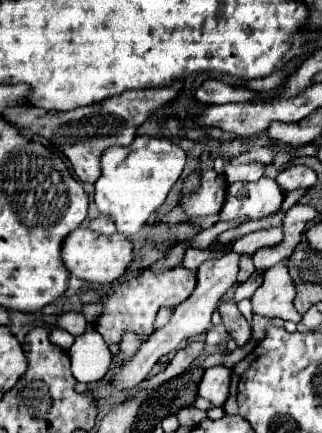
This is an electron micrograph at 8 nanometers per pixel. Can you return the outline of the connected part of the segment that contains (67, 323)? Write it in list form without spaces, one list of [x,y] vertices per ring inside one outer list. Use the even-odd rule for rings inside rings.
[[[64,313],[64,315],[60,315],[56,325],[66,329],[72,335],[82,335],[86,331],[86,319],[82,313]]]

